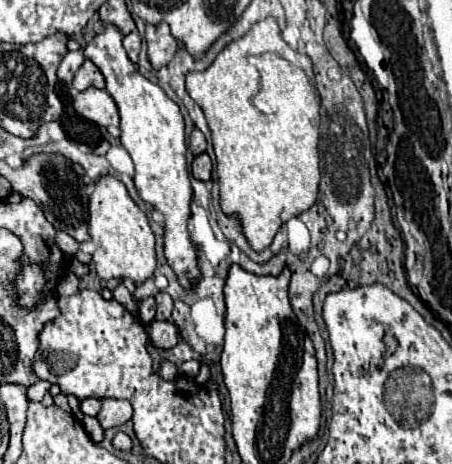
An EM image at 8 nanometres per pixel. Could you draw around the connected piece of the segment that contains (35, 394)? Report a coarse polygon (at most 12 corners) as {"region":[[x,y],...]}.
{"region":[[49,381],[27,387],[29,401],[41,401],[51,387]]}

